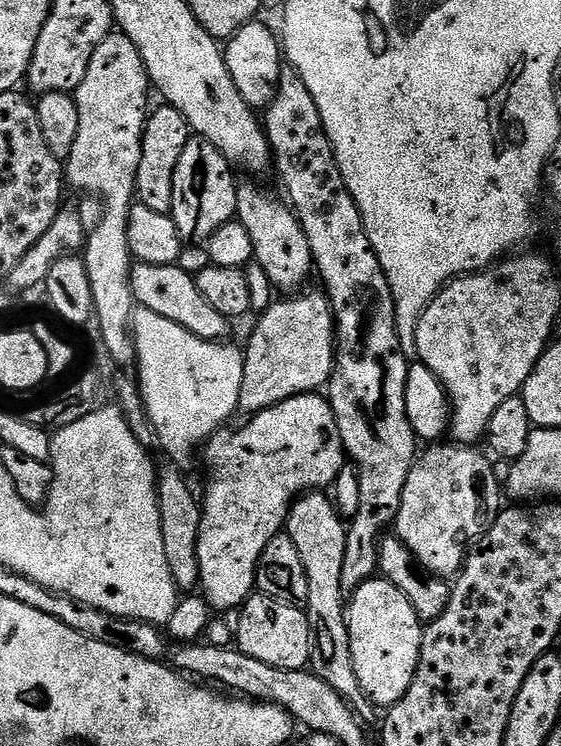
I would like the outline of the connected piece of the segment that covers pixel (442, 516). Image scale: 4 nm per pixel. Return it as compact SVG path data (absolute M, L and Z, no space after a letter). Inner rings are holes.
M444 443L429 447L432 449L413 464L402 490L402 506L396 515L394 532L427 572L452 578L463 569L470 545L500 515L502 484L496 481L493 461L487 455L484 457L479 447Z

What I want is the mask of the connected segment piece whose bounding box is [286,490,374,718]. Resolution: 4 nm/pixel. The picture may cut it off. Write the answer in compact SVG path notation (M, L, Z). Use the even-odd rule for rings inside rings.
M312 490L292 501L292 508L288 511L286 535L298 549L302 566L306 566L306 586L308 587L306 611L310 622L310 646L312 647L308 659L310 671L318 678L322 678L326 686L338 690L340 697L351 706L357 717L365 718L364 716L374 711L374 705L362 690L362 682L358 682L358 674L354 674L354 658L350 654L350 634L346 615L346 594L341 590L342 561L346 558L346 538L348 537L345 517L337 512L336 505L323 491Z

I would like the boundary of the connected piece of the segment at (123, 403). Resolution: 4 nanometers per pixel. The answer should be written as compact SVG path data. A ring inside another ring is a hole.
M112 31L102 46L94 50L86 78L82 78L82 86L78 86L74 93L78 102L78 138L66 161L66 180L78 191L104 199L104 213L96 229L87 233L82 259L90 278L94 316L97 321L100 319L100 340L109 358L121 368L112 380L116 387L115 403L126 418L134 438L138 438L144 448L151 449L157 443L156 428L144 410L144 396L140 393L136 342L131 329L134 261L130 242L126 242L128 215L136 195L138 162L142 158L144 123L150 115L148 92L148 71L142 62L142 54L138 54L138 46L134 46L123 32Z

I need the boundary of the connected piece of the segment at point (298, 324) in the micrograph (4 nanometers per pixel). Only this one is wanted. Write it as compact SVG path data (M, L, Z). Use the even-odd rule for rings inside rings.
M301 291L289 295L284 301L273 302L259 313L256 329L248 340L244 352L244 373L242 374L242 394L239 411L255 414L263 408L273 408L284 400L301 396L304 392L323 389L332 378L332 367L336 364L336 321L332 319L332 308L323 291Z

